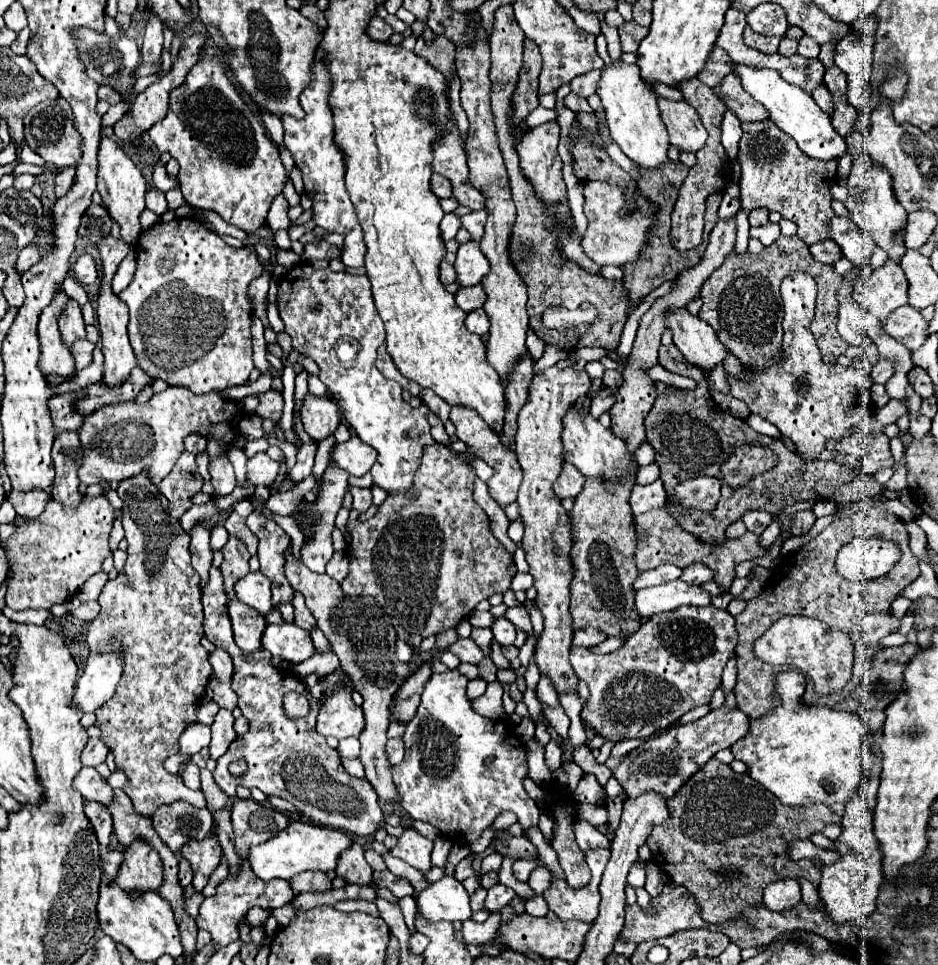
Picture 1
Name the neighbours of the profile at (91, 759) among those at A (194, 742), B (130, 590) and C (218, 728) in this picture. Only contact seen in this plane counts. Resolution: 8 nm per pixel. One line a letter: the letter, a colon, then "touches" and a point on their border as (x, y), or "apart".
A: apart
B: touches (105, 743)
C: apart

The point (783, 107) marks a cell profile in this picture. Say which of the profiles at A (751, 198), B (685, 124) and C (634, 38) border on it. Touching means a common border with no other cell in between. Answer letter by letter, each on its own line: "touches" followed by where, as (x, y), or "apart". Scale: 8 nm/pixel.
A: touches (797, 143)
B: apart
C: apart

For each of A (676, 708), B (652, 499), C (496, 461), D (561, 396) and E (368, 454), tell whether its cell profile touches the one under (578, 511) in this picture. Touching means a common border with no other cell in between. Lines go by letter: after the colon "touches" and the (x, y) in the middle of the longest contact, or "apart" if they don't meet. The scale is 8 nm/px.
A: touches (637, 631)
B: touches (629, 499)
C: apart
D: touches (572, 572)
E: apart

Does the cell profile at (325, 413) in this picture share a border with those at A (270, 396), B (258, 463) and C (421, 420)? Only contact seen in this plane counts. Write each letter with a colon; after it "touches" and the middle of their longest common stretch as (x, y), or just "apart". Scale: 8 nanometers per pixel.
A: apart
B: apart
C: touches (338, 407)

